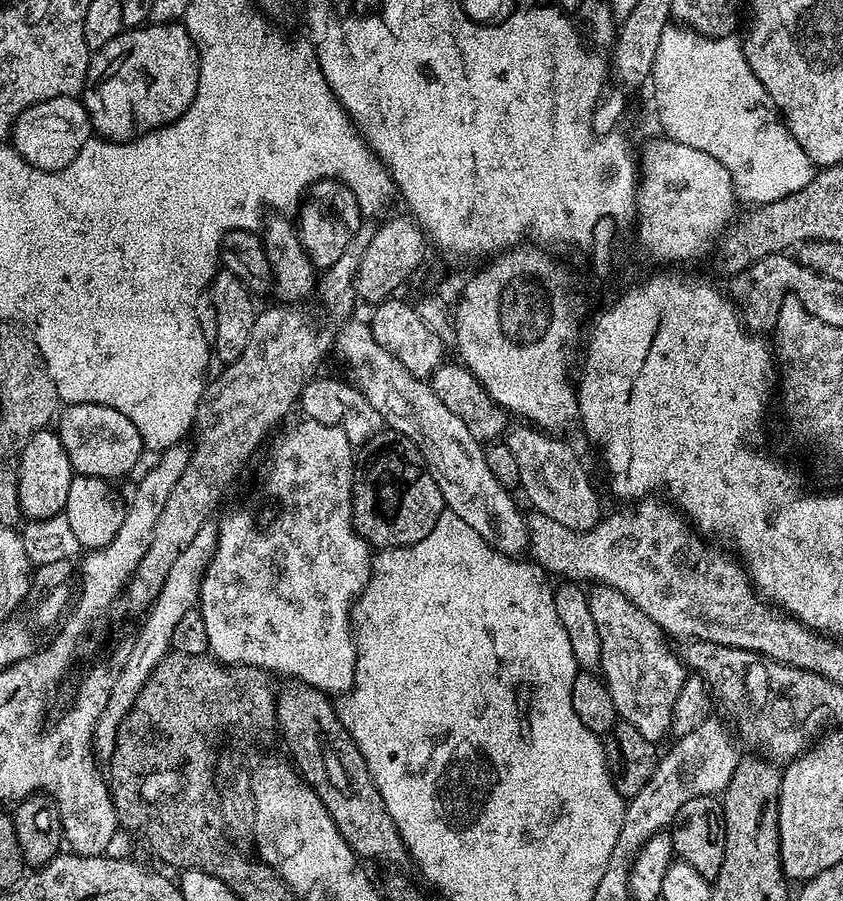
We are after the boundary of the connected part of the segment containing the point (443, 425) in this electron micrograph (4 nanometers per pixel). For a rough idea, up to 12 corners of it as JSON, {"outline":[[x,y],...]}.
{"outline":[[349,322],[334,356],[414,442],[447,511],[503,556],[528,523],[481,441],[425,381]]}

